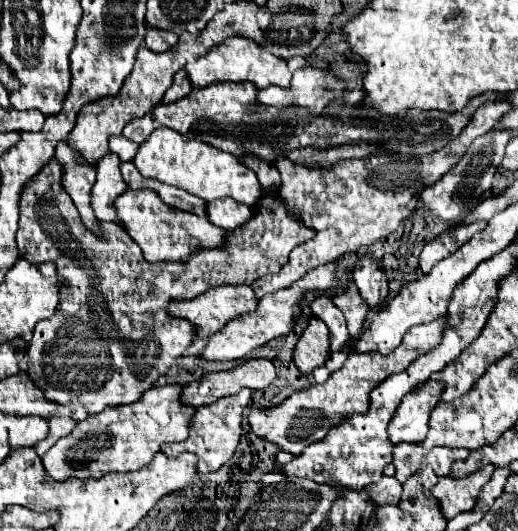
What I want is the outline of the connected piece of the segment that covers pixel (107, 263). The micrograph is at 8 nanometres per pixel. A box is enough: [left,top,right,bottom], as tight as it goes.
[17,159,315,415]

